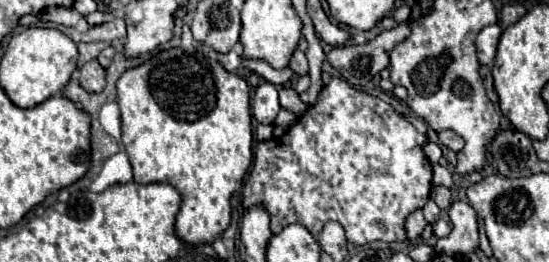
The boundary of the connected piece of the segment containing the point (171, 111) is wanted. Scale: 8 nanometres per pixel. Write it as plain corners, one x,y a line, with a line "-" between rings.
181,47
163,49
139,67
127,69
117,81
125,153
137,183
169,183
181,193
177,235
189,243
211,243
231,221
231,195
243,185
251,167
251,111
247,81
229,73
217,59
203,51
187,53

